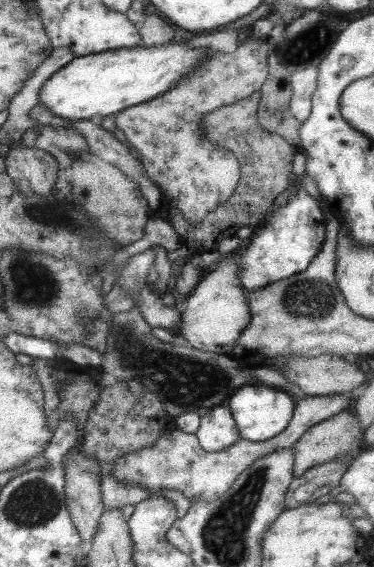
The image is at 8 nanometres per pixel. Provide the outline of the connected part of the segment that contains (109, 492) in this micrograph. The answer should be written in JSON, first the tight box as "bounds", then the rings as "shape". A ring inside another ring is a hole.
{"bounds":[100,471,155,511],"shape":[[[107,471],[101,472],[100,493],[103,495],[105,511],[107,509],[121,509],[127,505],[136,505],[138,502],[155,495],[139,485],[122,483]]]}

